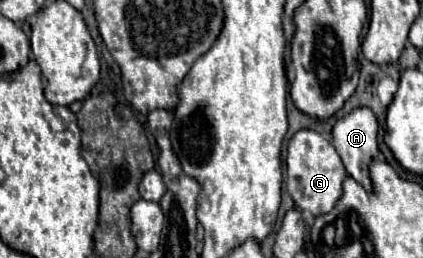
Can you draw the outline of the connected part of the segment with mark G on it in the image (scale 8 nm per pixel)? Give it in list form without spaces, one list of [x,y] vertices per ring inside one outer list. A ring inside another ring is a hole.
[[[299,131],[291,137],[287,149],[287,191],[295,201],[295,207],[301,211],[309,211],[313,217],[329,213],[337,199],[341,199],[343,181],[347,171],[341,163],[331,141],[315,131]]]

